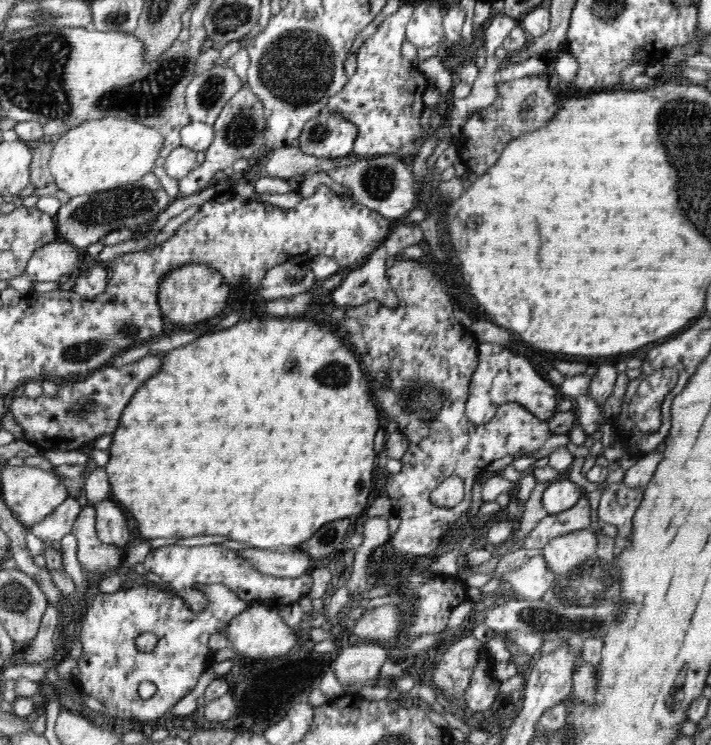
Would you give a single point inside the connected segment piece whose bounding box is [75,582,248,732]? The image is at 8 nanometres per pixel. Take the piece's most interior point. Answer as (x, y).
(111, 667)

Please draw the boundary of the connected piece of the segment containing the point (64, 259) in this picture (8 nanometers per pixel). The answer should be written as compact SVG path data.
M56 240L34 250L25 273L32 282L62 281L78 271L79 248Z

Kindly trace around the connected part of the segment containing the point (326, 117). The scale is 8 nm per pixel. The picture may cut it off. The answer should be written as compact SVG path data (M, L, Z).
M322 110L306 122L299 136L299 150L320 159L336 159L351 155L358 129L352 122Z

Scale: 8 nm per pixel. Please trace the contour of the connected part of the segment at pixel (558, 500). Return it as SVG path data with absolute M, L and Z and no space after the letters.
M570 480L552 481L544 490L542 504L548 515L555 515L572 508L580 498L586 496L584 490Z

